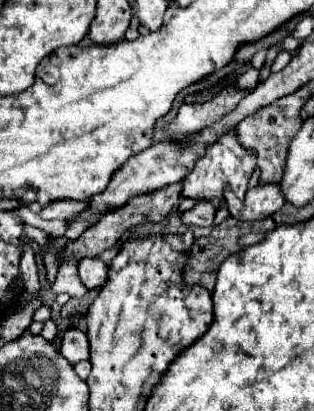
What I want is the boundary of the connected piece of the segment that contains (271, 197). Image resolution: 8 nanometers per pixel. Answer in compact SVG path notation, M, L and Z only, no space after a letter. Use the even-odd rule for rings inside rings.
M260 183L254 189L246 191L240 219L244 219L244 221L264 219L264 217L276 213L284 203L286 201L284 201L280 183Z

